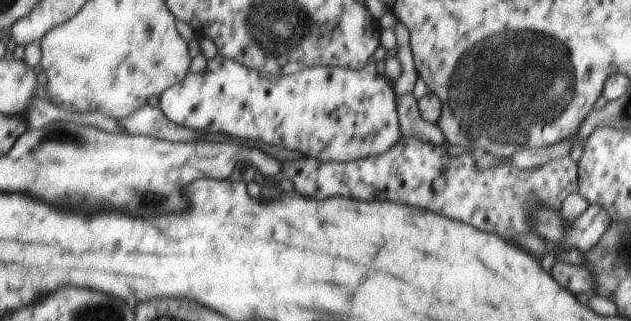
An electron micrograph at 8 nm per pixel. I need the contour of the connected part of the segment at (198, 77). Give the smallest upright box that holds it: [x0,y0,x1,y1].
[160,47,404,163]

